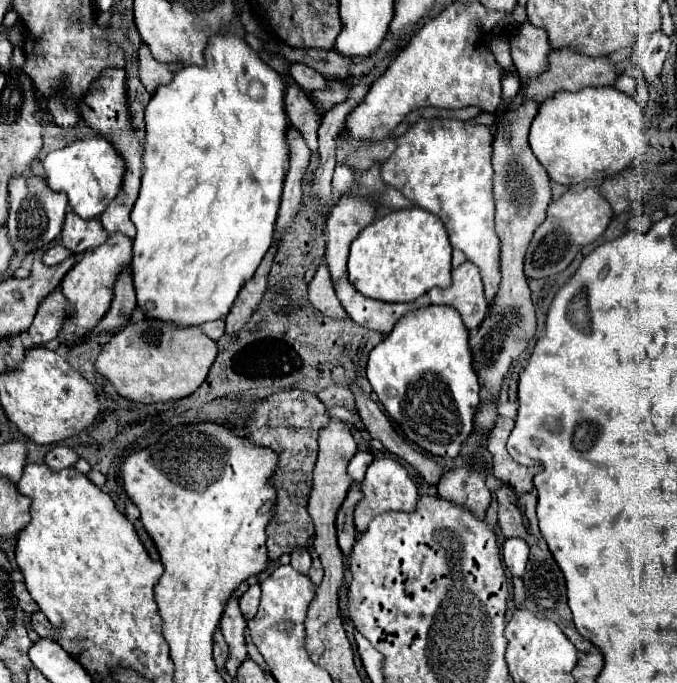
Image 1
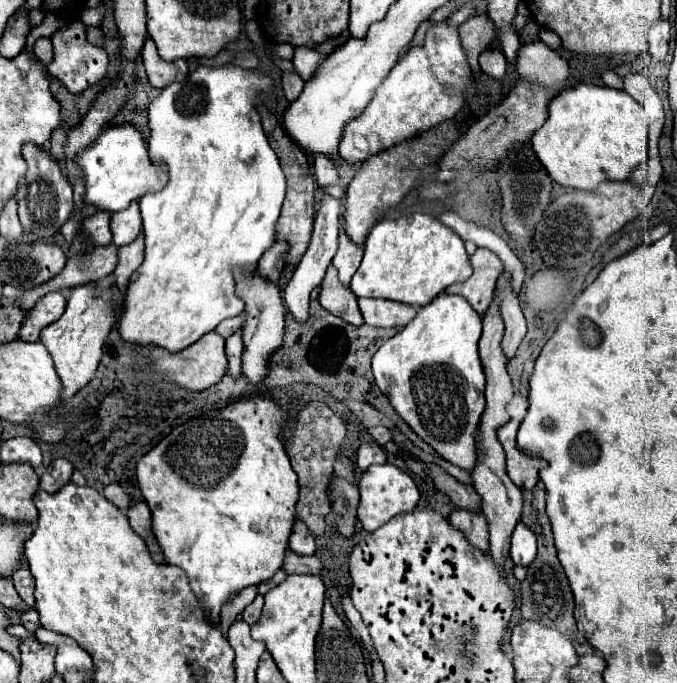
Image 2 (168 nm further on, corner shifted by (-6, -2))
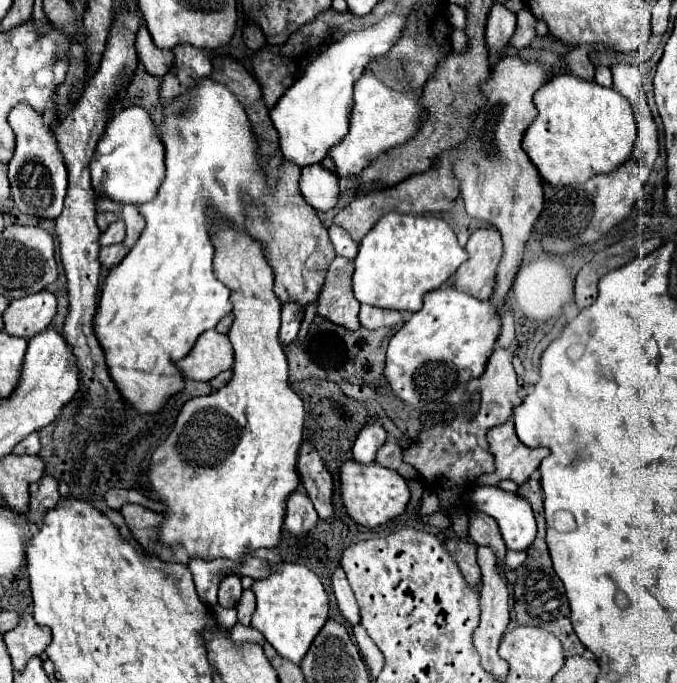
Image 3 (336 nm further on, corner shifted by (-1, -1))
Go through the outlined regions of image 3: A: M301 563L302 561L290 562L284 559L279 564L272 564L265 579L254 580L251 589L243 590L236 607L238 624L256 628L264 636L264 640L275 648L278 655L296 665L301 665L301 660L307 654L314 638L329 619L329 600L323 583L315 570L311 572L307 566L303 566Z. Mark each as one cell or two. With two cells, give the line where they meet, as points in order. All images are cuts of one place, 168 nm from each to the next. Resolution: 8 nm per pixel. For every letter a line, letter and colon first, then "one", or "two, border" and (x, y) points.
A: two, border (252, 589), (255, 597), (255, 608), (250, 625)

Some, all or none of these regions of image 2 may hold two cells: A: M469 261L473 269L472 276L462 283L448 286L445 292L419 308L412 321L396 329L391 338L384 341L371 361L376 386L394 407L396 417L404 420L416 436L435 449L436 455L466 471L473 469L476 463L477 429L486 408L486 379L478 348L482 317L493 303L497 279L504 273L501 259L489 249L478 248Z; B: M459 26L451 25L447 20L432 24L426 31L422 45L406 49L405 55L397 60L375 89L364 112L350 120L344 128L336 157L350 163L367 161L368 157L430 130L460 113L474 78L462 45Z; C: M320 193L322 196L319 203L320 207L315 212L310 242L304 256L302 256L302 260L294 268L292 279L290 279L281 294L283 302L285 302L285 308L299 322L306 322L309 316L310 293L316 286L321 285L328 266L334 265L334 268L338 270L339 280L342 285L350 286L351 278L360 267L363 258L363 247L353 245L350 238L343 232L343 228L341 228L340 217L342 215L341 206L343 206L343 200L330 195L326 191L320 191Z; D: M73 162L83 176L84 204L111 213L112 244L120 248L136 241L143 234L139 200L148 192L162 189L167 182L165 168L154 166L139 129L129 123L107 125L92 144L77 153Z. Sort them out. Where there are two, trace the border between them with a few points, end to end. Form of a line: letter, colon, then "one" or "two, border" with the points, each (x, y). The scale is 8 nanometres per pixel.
A: two, border (444, 292), (460, 294), (481, 317)
B: one
C: two, border (341, 228), (338, 231), (338, 246), (331, 258), (331, 263)
D: two, border (138, 200), (134, 199), (125, 208), (111, 214)

